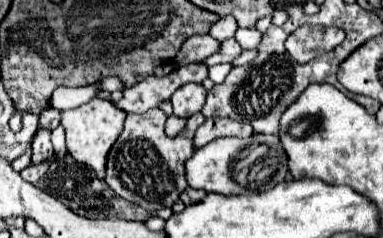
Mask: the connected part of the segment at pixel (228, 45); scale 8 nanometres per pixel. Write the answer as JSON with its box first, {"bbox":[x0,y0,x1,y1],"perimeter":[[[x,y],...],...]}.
{"bbox":[205,38,243,66],"perimeter":[[[227,38],[227,40],[221,42],[219,52],[215,52],[213,56],[209,56],[209,58],[205,60],[205,64],[207,64],[207,66],[213,66],[213,64],[223,64],[223,62],[233,62],[241,52],[243,52],[241,44],[239,44],[235,38]]]}

